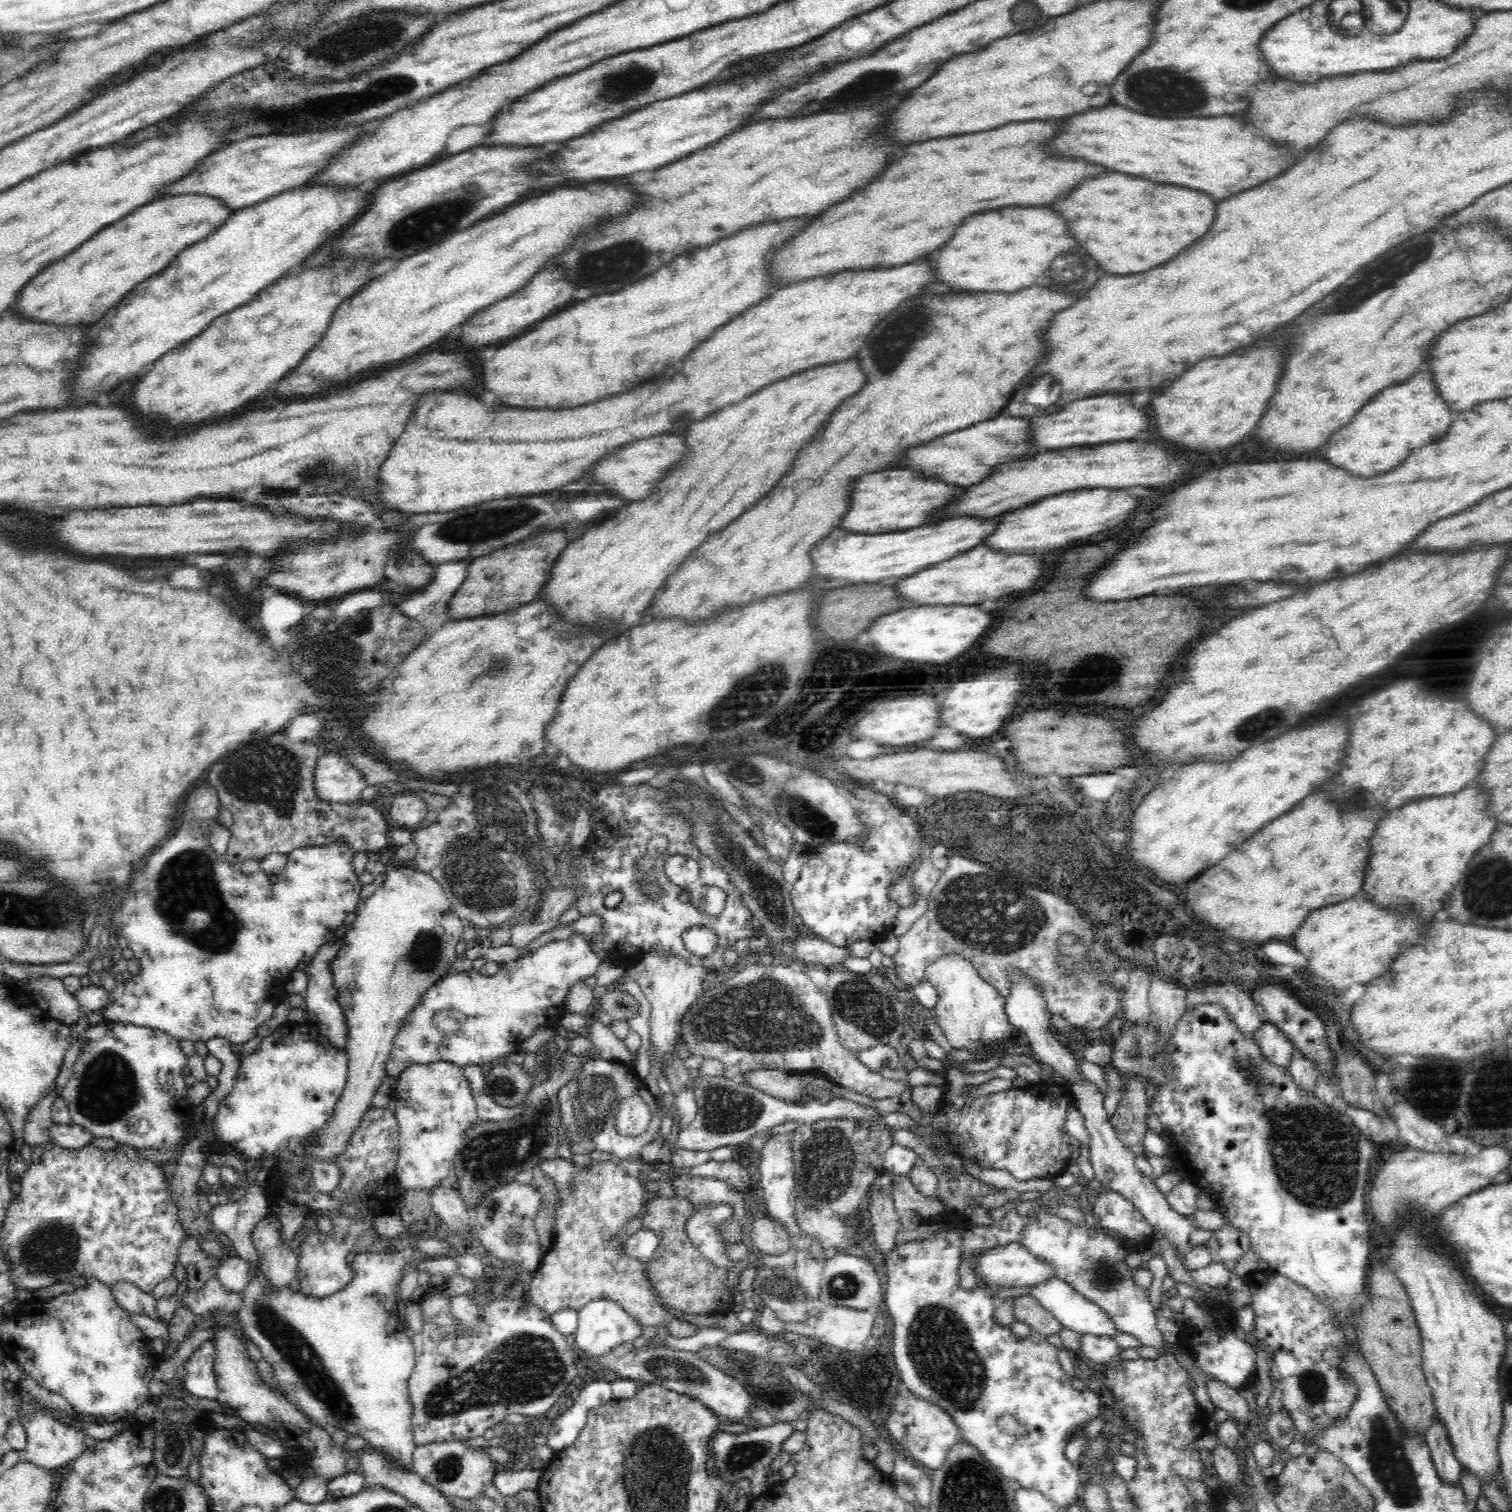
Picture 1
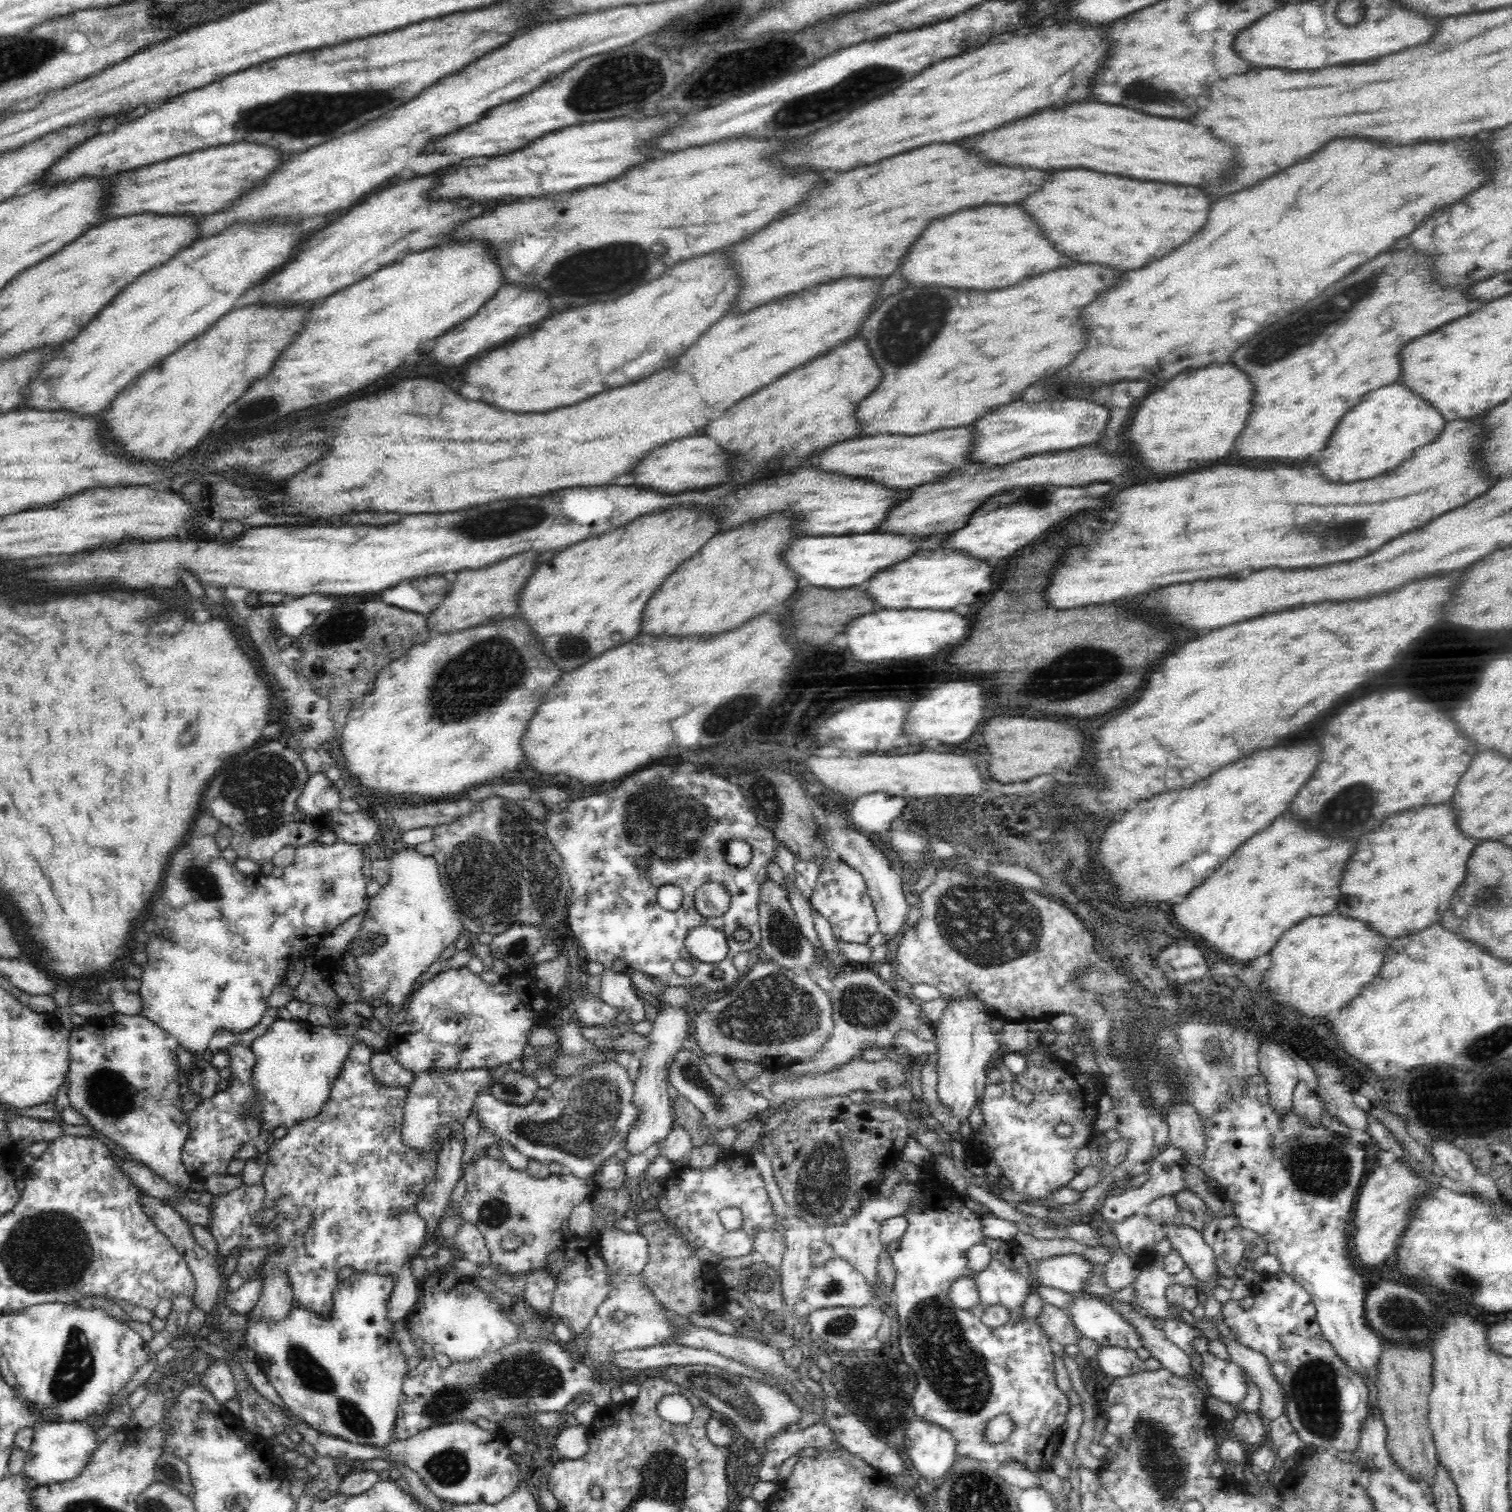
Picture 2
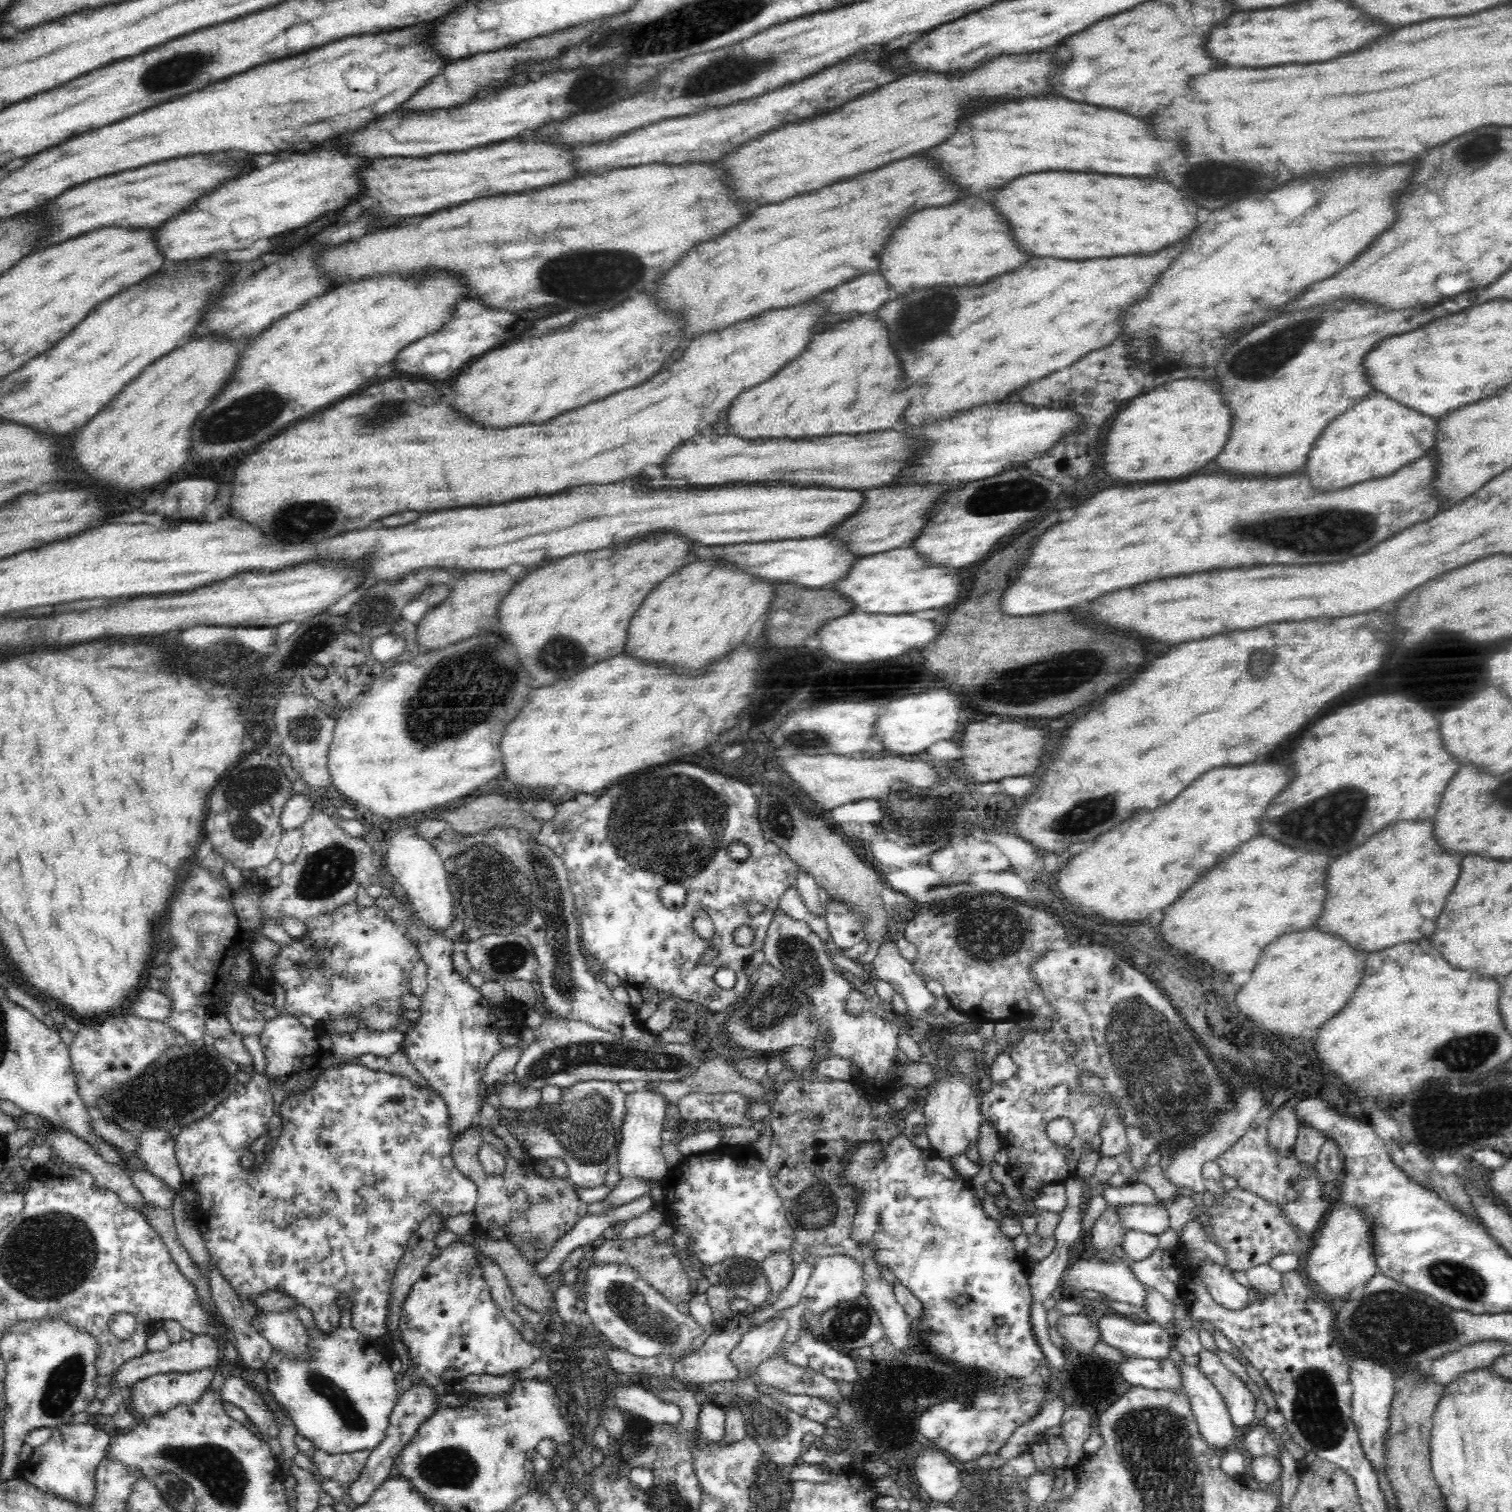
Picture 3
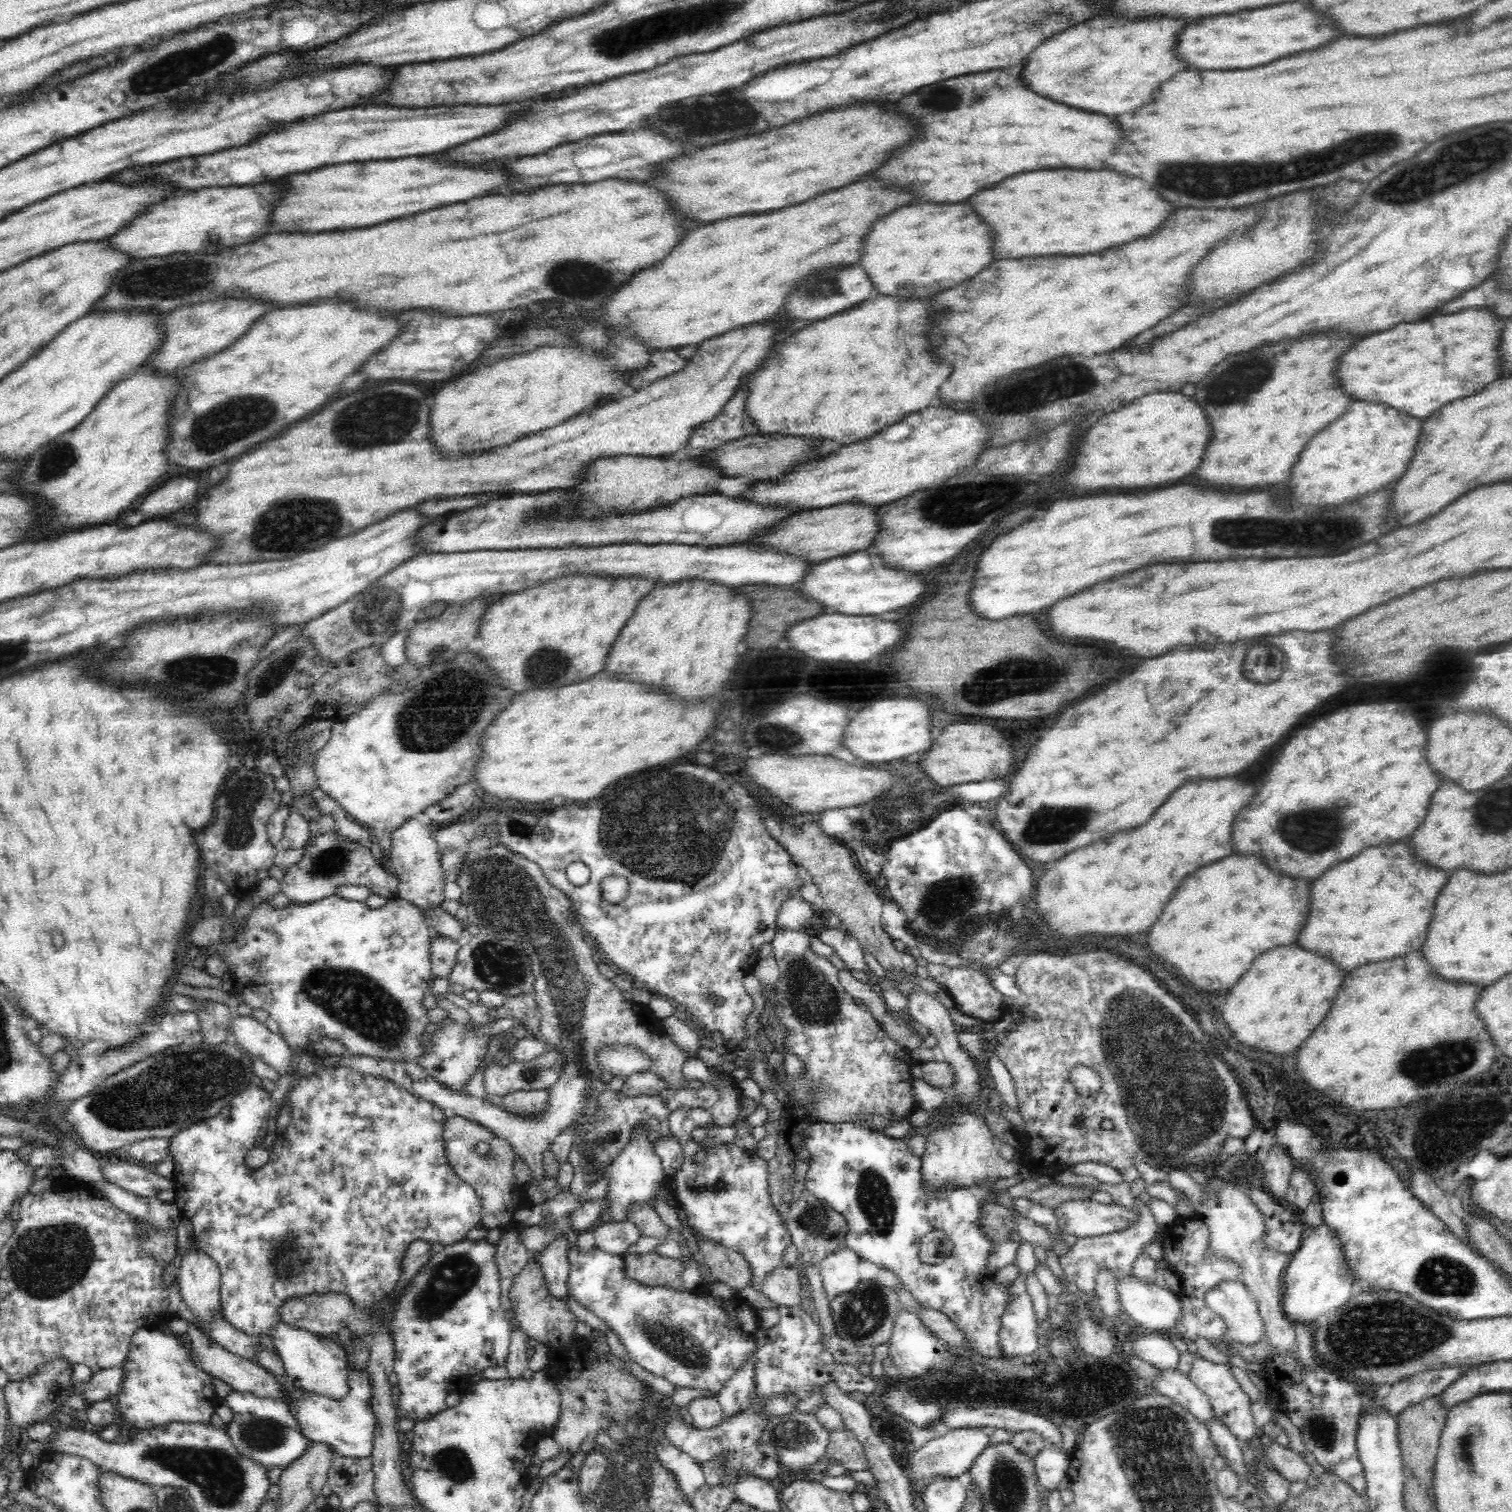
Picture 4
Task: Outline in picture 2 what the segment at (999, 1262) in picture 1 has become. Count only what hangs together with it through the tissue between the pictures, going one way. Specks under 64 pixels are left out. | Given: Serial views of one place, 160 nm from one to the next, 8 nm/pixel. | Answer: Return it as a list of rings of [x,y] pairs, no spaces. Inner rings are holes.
[[[1064,1254],[1050,1257],[1038,1263],[1036,1278],[1044,1287],[1056,1288],[1068,1293],[1078,1293],[1090,1271],[1101,1273],[1097,1264],[1089,1264],[1080,1254]]]

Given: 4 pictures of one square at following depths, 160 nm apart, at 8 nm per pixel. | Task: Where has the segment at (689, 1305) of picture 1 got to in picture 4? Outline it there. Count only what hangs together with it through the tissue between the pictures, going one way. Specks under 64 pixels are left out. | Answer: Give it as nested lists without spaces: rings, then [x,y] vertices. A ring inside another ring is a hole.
[[[656,1253],[631,1254],[623,1260],[623,1272],[643,1285],[685,1290],[682,1283],[684,1262]]]

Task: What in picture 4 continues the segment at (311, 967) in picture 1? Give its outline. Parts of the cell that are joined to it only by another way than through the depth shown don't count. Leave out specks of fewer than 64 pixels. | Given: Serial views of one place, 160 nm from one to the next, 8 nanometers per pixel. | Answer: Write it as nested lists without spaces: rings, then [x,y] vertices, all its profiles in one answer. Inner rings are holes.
[[[330,1067],[318,1069],[316,1074],[302,1078],[302,1072],[294,1072],[290,1087],[286,1088],[286,1108],[290,1108],[290,1120],[286,1120],[286,1128],[276,1132],[270,1160],[258,1169],[250,1169],[245,1164],[245,1159],[268,1133],[268,1118],[273,1103],[270,1101],[271,1093],[262,1086],[250,1085],[244,1092],[238,1093],[216,1116],[202,1122],[189,1125],[188,1128],[172,1136],[170,1153],[174,1158],[174,1176],[172,1182],[176,1188],[176,1199],[180,1205],[183,1219],[192,1225],[192,1238],[194,1249],[212,1257],[220,1269],[221,1290],[218,1308],[222,1319],[228,1321],[234,1328],[238,1328],[247,1335],[271,1342],[271,1332],[278,1323],[282,1323],[279,1310],[281,1305],[290,1300],[306,1295],[340,1294],[346,1295],[354,1301],[354,1305],[376,1305],[384,1301],[388,1294],[397,1286],[401,1275],[401,1264],[407,1246],[424,1240],[426,1243],[440,1243],[451,1245],[467,1238],[468,1232],[479,1226],[482,1222],[482,1202],[472,1186],[463,1182],[453,1169],[445,1156],[445,1144],[442,1130],[446,1122],[443,1110],[406,1091],[396,1083],[390,1082],[385,1077],[362,1075],[356,1069],[346,1067]]]

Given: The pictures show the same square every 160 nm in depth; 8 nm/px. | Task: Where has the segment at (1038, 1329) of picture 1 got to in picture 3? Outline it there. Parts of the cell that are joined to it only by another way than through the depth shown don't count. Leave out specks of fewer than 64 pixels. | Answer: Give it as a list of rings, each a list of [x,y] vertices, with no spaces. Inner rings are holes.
[[[1092,1314],[1060,1315],[1057,1327],[1065,1342],[1071,1344],[1080,1353],[1092,1354],[1094,1346],[1102,1341]]]

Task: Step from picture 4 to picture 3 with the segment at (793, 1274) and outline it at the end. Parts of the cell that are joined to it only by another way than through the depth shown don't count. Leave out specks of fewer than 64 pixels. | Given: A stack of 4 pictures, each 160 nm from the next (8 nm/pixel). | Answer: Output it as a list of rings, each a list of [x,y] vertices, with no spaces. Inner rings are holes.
[[[772,1253],[761,1262],[762,1273],[766,1275],[772,1300],[788,1287],[794,1272],[793,1263],[788,1253]]]

